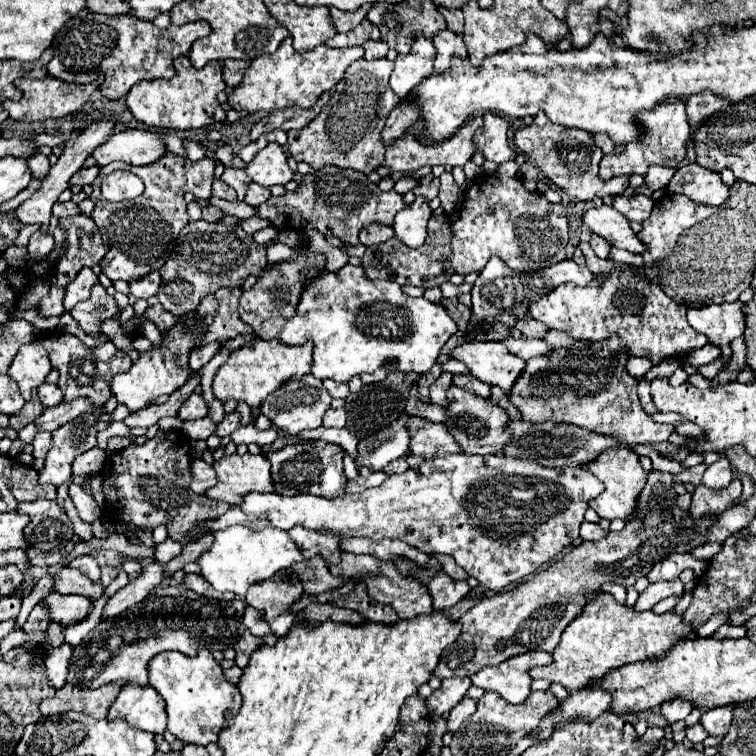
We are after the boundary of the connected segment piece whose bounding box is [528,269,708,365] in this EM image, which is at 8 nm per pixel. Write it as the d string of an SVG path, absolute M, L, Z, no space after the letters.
M612 269L608 275L596 277L596 281L588 287L578 287L572 283L560 285L532 303L528 313L548 329L562 331L574 339L598 341L618 333L634 357L646 357L654 365L682 351L698 349L708 343L704 335L696 333L688 325L686 305L674 303L658 285L640 279L632 271Z

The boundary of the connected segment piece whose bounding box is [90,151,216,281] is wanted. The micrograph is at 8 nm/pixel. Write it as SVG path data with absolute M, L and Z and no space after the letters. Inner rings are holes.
M166 151L158 161L144 165L144 167L130 167L126 163L110 163L100 169L100 175L94 179L92 195L90 199L96 203L92 211L92 219L100 229L106 257L102 259L102 273L110 279L124 279L132 281L136 277L142 277L154 269L160 269L164 261L168 259L168 253L172 253L178 233L184 225L188 225L188 213L184 203L184 193L198 191L198 189L210 189L214 181L214 169L216 161L210 157L204 157L200 161L190 161L182 155L176 155L172 151ZM116 169L128 169L142 177L146 189L140 197L124 203L108 203L100 197L100 183L106 173L112 173Z

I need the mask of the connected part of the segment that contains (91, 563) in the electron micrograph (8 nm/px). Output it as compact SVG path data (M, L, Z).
M80 555L70 561L70 567L76 567L80 573L84 573L92 583L100 583L100 567L92 555Z

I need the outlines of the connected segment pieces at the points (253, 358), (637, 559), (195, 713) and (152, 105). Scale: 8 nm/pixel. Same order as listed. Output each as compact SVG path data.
M254 337L230 353L228 361L218 369L214 377L212 391L214 397L220 399L222 403L234 399L238 403L244 401L250 409L258 409L264 397L268 397L280 385L284 385L290 379L300 379L304 373L310 373L310 365L312 365L312 343L292 347L280 343L278 339L260 341Z
M708 515L702 523L694 523L690 517L676 525L674 521L662 523L656 529L644 529L640 521L628 521L618 533L608 533L600 541L582 541L578 547L566 553L566 557L552 561L540 569L532 579L522 581L506 593L482 599L466 615L460 617L464 623L462 635L442 651L440 663L434 669L438 679L446 677L470 677L486 665L498 665L508 657L516 657L528 651L552 651L560 641L560 633L584 607L584 591L596 591L604 583L614 581L630 587L644 577L654 563L662 561L672 553L688 553L690 549L704 543L706 527L714 521Z
M200 649L196 657L188 657L180 651L164 651L148 663L148 685L152 685L166 701L168 731L182 743L208 745L218 739L220 729L226 723L226 711L236 711L242 697L236 685L224 679L224 671L208 649Z
M218 61L208 63L200 71L192 69L192 65L184 65L184 69L174 79L154 79L136 83L126 95L126 105L132 111L132 115L148 127L200 129L204 125L224 121L226 113L218 103L218 93L224 89L226 83Z

